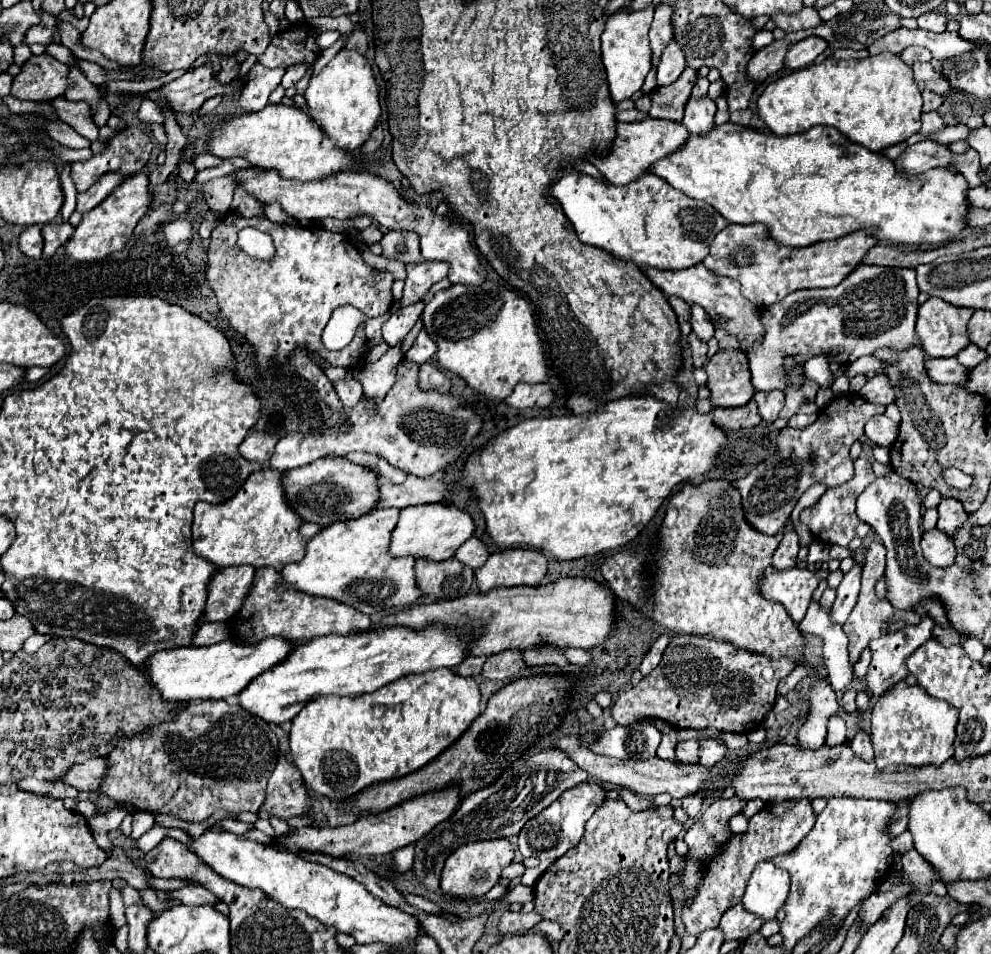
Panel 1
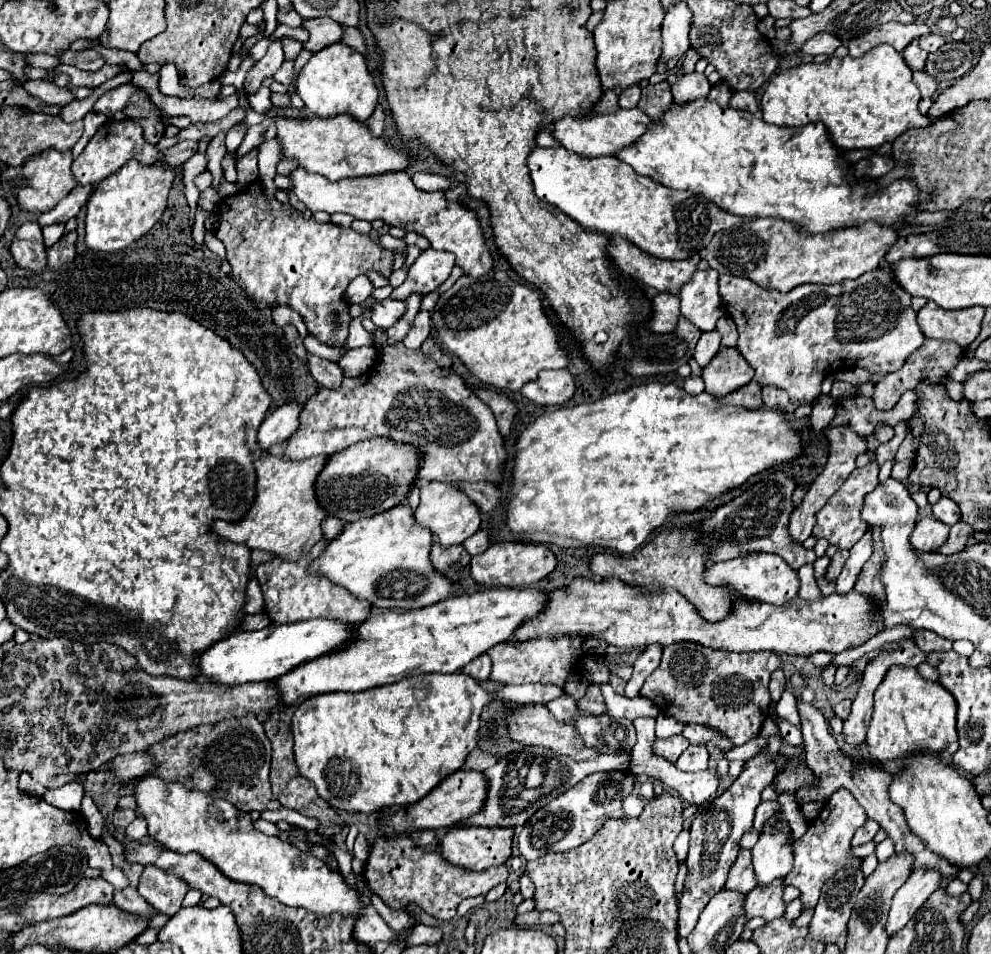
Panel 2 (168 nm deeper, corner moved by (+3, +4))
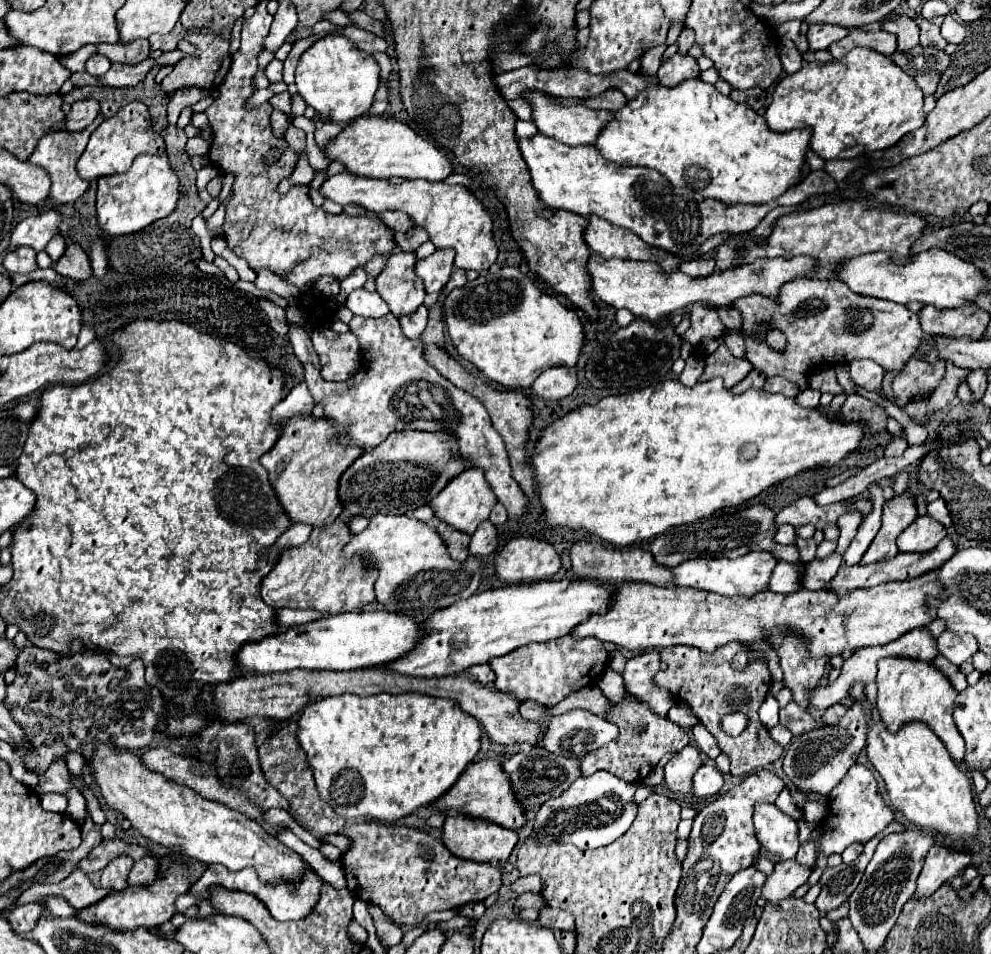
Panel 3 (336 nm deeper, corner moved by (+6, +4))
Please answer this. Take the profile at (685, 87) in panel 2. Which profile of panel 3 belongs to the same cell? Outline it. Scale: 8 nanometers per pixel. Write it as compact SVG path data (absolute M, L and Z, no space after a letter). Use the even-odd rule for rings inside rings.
M673 55L657 71L659 83L665 87L675 87L687 79L699 77L699 65L689 55Z

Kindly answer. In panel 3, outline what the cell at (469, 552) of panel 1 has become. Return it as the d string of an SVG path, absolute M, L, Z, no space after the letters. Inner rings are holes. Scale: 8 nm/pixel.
M483 521L477 527L477 531L471 535L469 553L475 555L475 557L481 557L481 555L493 553L495 547L497 547L497 531L495 531L491 521Z

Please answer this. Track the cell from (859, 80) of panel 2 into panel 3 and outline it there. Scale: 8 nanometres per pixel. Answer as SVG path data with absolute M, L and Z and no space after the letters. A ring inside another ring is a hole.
M863 47L839 61L811 61L795 75L785 75L773 91L765 121L777 133L813 127L811 149L819 157L825 161L853 159L867 151L893 147L903 135L921 127L925 121L923 91L891 57Z

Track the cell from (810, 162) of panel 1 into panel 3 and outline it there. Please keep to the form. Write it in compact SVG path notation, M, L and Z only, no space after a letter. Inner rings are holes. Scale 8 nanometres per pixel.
M689 79L677 87L659 85L641 91L637 99L615 111L615 119L601 131L595 147L599 147L601 155L615 165L657 169L671 181L671 185L689 187L703 197L719 199L727 205L765 205L777 201L787 189L793 189L803 181L803 165L809 141L811 127L775 133L749 105L731 101L713 85L707 85L699 79Z

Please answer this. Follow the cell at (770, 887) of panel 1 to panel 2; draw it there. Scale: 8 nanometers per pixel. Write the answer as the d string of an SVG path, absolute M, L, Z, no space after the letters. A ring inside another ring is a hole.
M774 815L764 823L760 839L752 849L752 863L760 885L788 875L794 865L794 855L790 845L790 825L784 815Z

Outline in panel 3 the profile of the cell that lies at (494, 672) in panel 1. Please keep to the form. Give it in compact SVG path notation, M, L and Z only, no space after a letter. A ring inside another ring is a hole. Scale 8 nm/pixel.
M571 637L551 639L551 643L529 643L527 647L517 647L515 651L491 659L491 669L495 671L495 689L503 693L513 693L519 699L531 699L541 705L557 705L565 699L571 689L593 685L603 673L607 663L607 651L603 643L595 637Z

